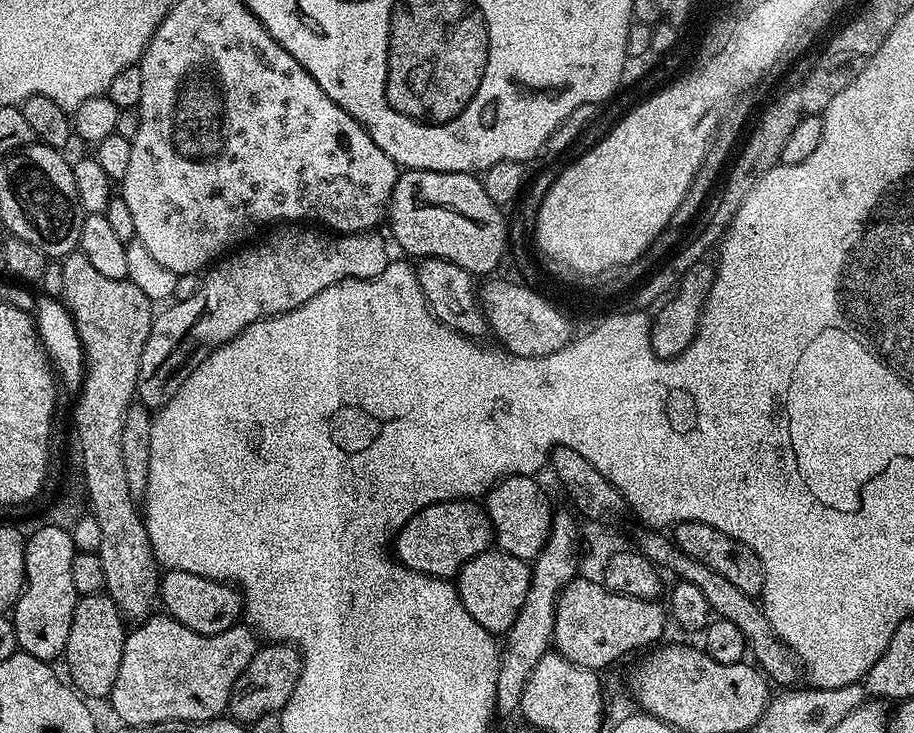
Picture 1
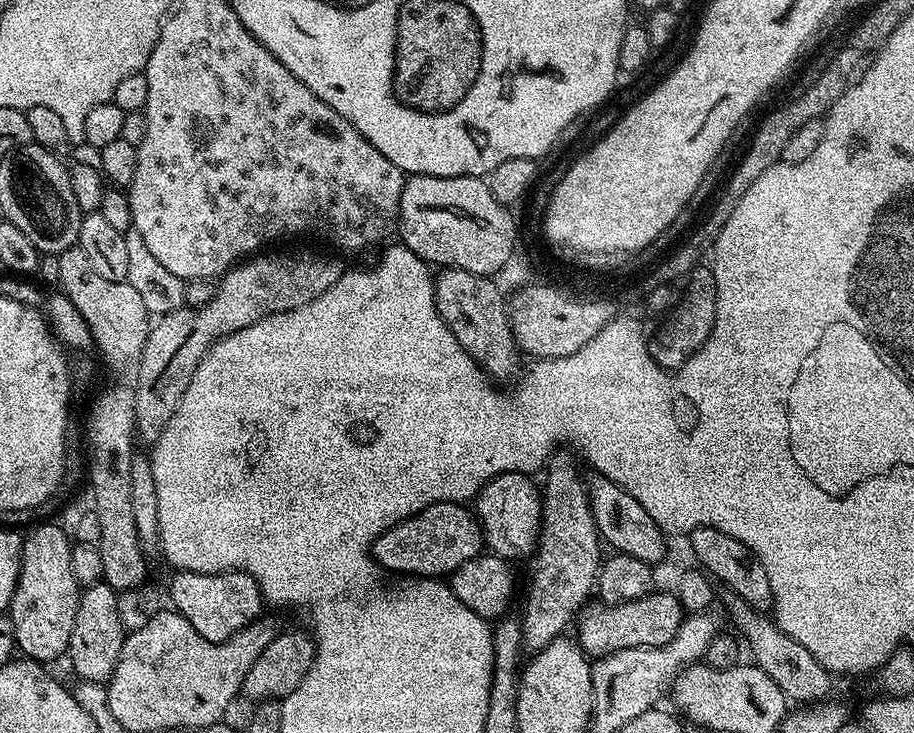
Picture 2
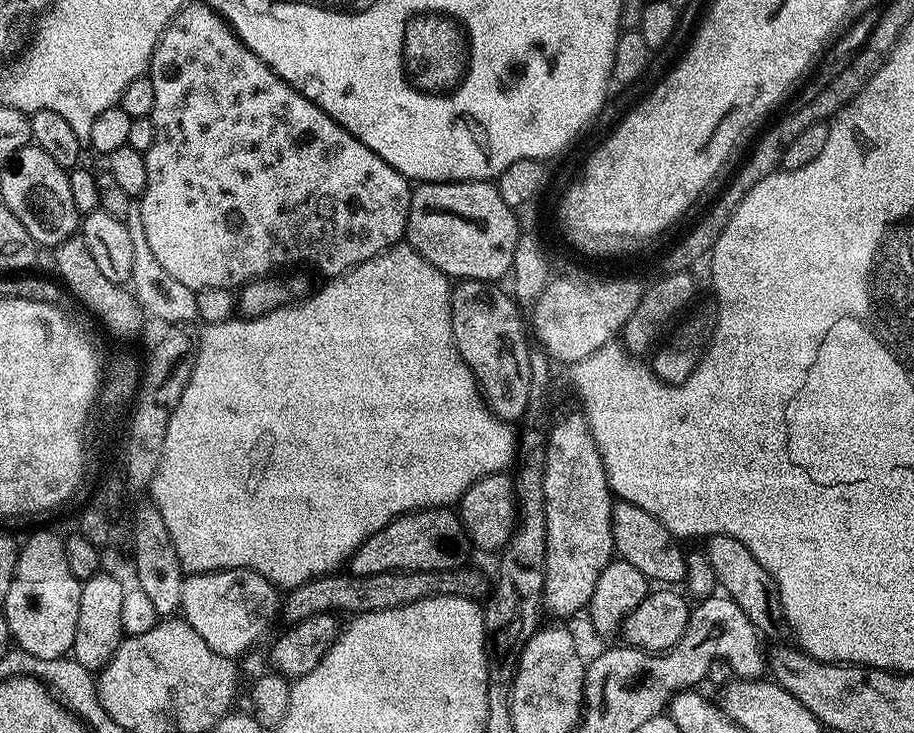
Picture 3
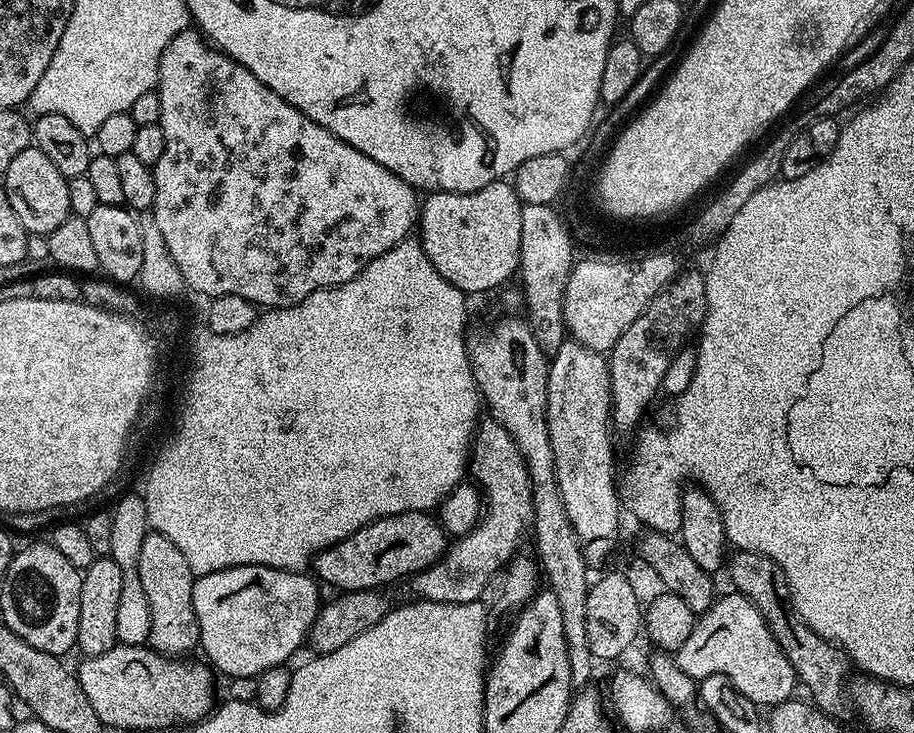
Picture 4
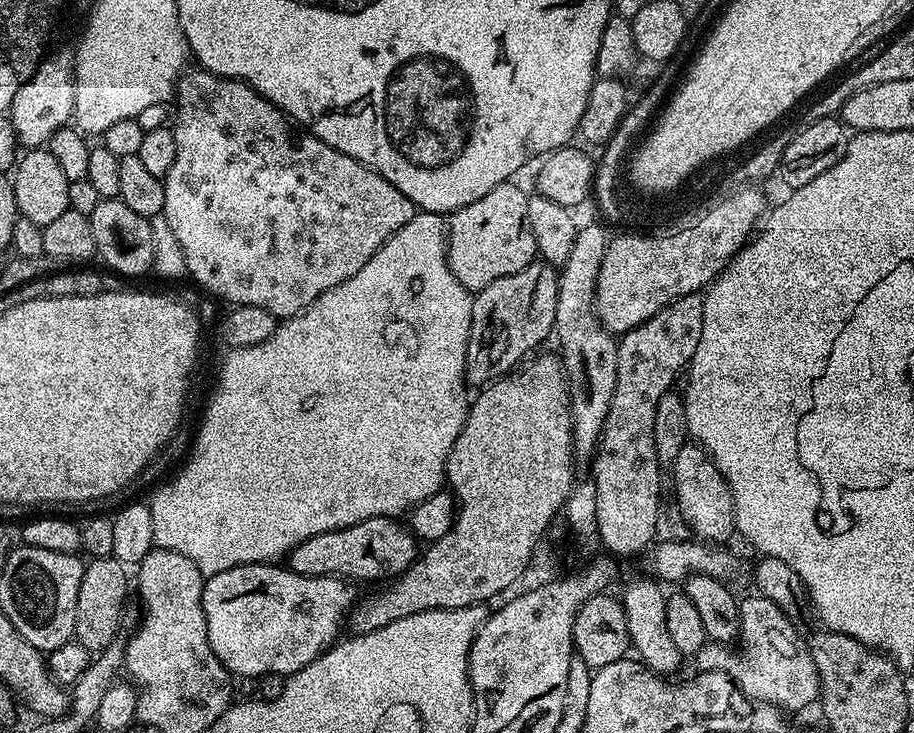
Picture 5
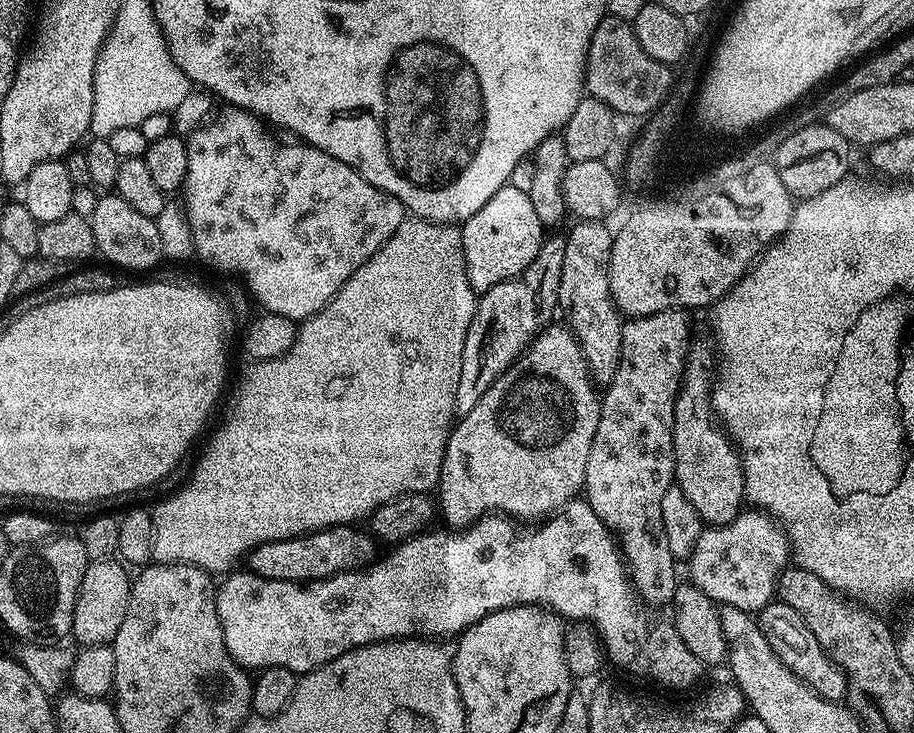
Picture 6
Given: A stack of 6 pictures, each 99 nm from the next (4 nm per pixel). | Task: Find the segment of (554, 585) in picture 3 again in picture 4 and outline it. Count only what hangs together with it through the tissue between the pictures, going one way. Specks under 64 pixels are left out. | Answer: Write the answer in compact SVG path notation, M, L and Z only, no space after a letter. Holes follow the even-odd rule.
M565 339L558 350L551 353L550 363L548 366L548 433L550 434L550 446L554 450L554 466L556 467L556 477L558 478L558 490L562 494L562 502L566 506L566 514L574 526L580 547L584 551L584 560L589 566L600 564L616 548L616 531L620 528L620 508L622 512L622 500L618 495L618 472L616 476L616 456L612 453L612 436L608 433L610 421L612 419L612 387L610 386L610 374L608 373L607 359L601 353L590 350L582 346L576 340Z

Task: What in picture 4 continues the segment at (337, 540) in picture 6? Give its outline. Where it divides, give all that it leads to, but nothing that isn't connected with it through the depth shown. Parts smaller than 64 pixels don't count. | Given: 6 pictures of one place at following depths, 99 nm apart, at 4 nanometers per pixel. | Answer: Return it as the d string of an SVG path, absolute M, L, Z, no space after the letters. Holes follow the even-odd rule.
M424 510L403 512L381 520L371 520L354 534L322 550L319 556L312 557L310 568L325 585L328 583L336 588L332 590L380 590L388 586L384 584L392 584L403 576L411 578L417 572L425 572L431 564L440 560L449 543L449 537L435 515Z

